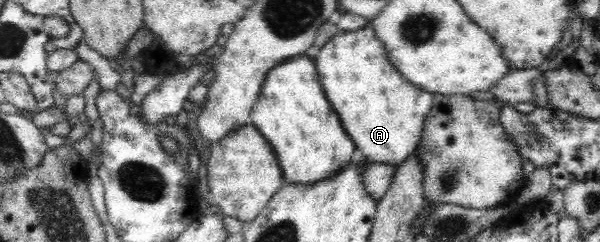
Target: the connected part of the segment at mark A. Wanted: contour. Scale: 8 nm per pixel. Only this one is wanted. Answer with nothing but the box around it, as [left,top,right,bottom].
[313,23,434,166]

